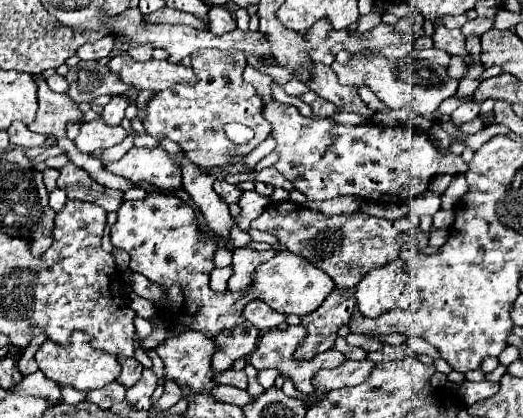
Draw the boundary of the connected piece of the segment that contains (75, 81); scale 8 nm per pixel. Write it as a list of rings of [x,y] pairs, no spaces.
[[[79,61],[65,77],[69,83],[67,95],[77,105],[91,103],[99,95],[123,95],[129,91],[129,87],[121,83],[117,75],[97,61]]]

